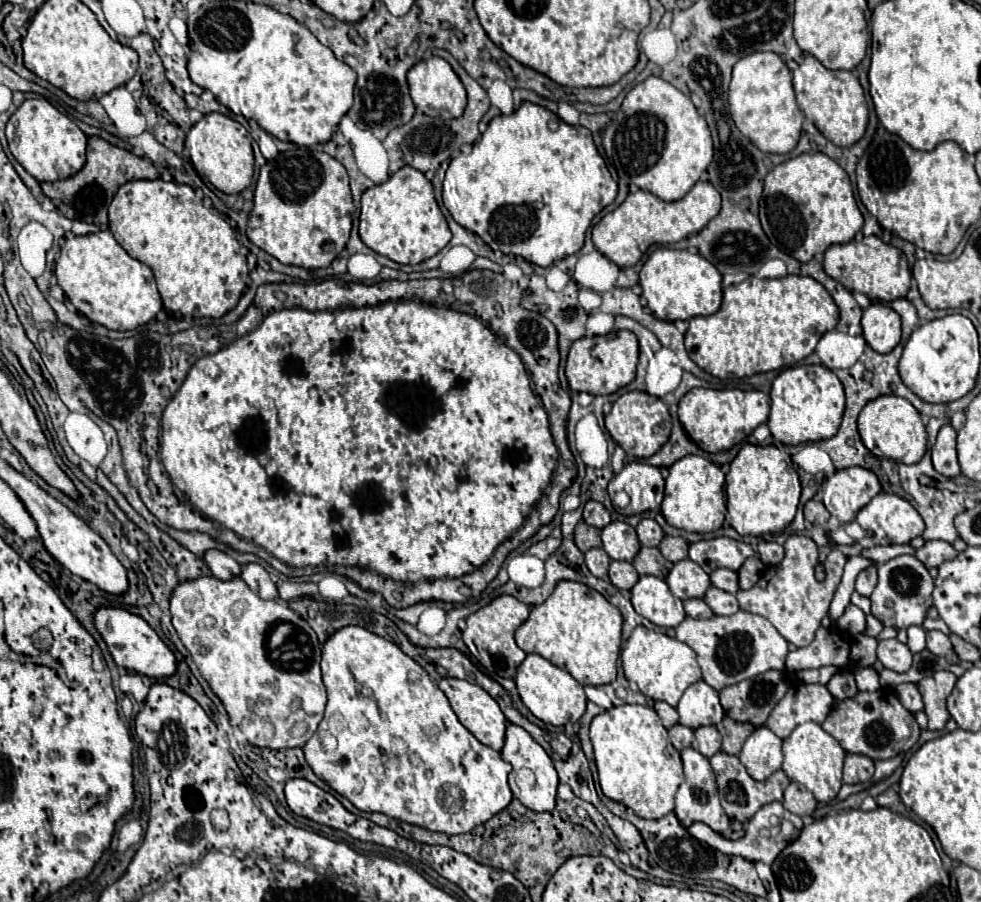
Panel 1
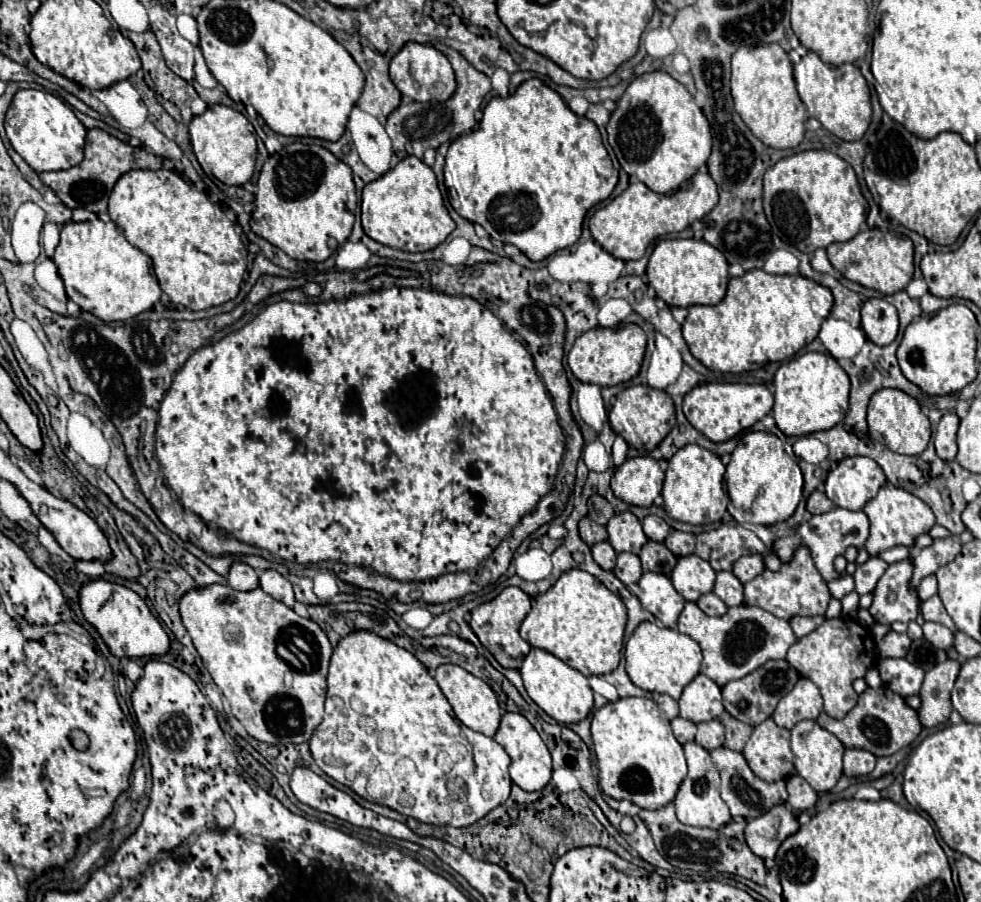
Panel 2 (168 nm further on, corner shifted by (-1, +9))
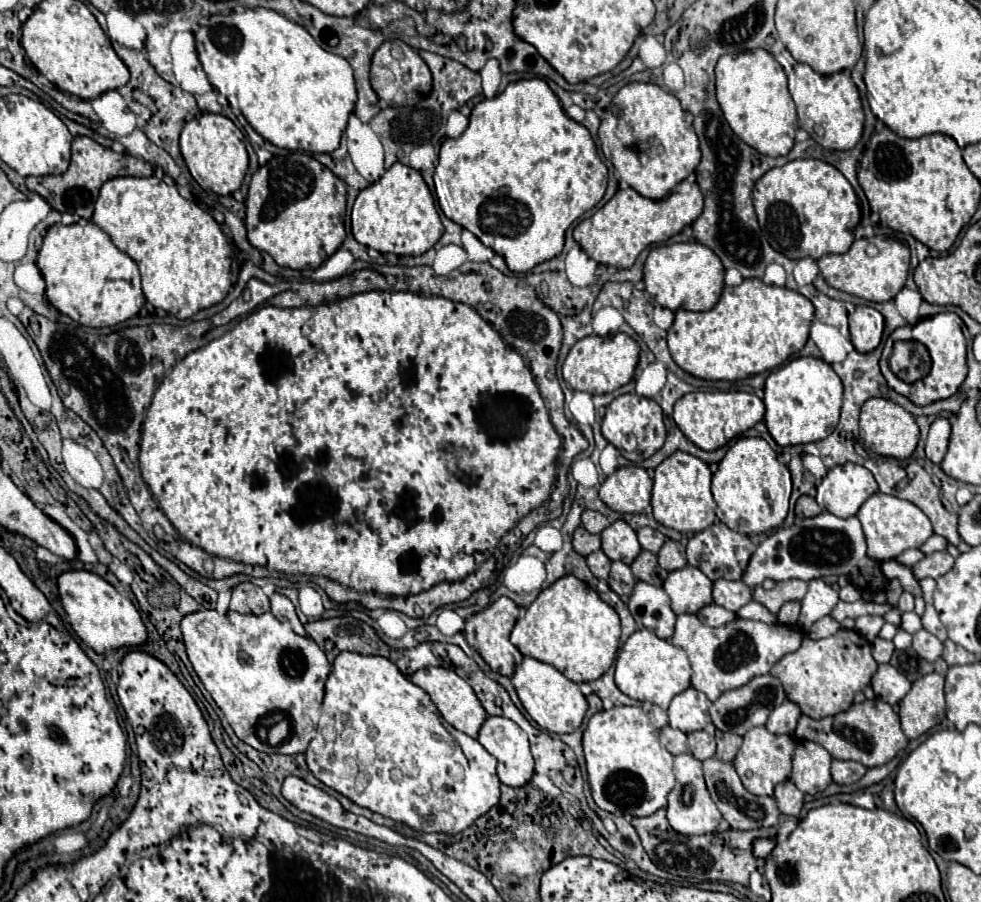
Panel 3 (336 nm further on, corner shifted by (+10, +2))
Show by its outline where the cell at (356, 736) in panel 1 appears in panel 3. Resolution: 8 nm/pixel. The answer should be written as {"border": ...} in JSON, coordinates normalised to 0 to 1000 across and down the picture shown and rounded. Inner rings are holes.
{"border":[[[349,723],[345,725],[340,738],[338,738],[338,745],[334,749],[334,756],[332,756],[332,769],[330,769],[330,778],[328,778],[328,796],[326,796],[326,805],[324,805],[324,812],[322,816],[318,818],[314,831],[312,831],[312,845],[314,845],[314,851],[316,856],[326,865],[330,867],[334,874],[347,878],[349,882],[357,885],[361,891],[369,894],[369,896],[375,896],[379,900],[385,900],[393,907],[400,907],[404,911],[410,911],[422,920],[430,920],[430,922],[451,922],[451,925],[467,925],[471,920],[475,920],[487,905],[495,902],[502,894],[506,894],[506,889],[510,887],[510,865],[506,860],[506,840],[483,818],[475,816],[473,812],[465,809],[463,805],[457,805],[453,800],[453,796],[449,794],[446,785],[442,783],[442,778],[438,776],[438,772],[426,763],[424,758],[418,756],[416,749],[408,747],[408,743],[396,732],[396,729],[389,729],[389,727],[369,727],[369,725],[363,725],[363,723]],[[349,794],[355,794],[355,805],[349,803]]]}

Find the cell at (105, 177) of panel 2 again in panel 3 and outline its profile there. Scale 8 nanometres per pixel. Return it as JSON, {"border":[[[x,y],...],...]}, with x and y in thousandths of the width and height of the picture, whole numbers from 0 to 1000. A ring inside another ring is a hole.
{"border":[[[80,151],[73,157],[73,177],[71,177],[69,191],[65,191],[61,195],[29,195],[27,208],[31,213],[41,215],[55,233],[80,237],[80,239],[92,244],[102,206],[108,200],[118,197],[118,195],[155,195],[155,184],[151,180],[147,180],[145,175],[139,175],[130,169],[118,171],[114,164],[106,164],[88,151]]]}

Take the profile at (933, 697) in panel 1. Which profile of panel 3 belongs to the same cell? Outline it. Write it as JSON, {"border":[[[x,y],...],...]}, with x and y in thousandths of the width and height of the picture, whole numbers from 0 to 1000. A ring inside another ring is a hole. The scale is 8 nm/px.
{"border":[[[944,747],[930,758],[930,765],[917,776],[919,812],[926,820],[944,814],[962,796],[962,749]]]}

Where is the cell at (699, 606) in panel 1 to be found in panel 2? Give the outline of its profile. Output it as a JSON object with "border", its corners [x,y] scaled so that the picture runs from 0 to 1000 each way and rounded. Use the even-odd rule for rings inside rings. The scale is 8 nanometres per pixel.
{"border":[[[719,657],[710,664],[710,671],[715,677],[719,677],[721,682],[737,682],[741,677],[741,671],[729,660],[729,657]]]}

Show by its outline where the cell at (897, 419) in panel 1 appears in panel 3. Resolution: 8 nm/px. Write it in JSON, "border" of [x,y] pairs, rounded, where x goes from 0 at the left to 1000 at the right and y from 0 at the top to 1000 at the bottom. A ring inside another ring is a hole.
{"border":[[[887,441],[881,446],[879,457],[877,457],[877,488],[881,490],[881,494],[885,499],[889,499],[897,506],[922,510],[926,506],[930,506],[930,501],[934,499],[936,483],[938,483],[938,477],[936,477],[932,461],[928,457],[924,457],[919,450],[911,448],[909,443],[903,443],[903,441]]]}

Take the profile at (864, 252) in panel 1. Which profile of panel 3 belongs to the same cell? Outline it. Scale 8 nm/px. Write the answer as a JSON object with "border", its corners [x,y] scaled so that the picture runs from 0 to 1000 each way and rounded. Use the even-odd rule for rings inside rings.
{"border":[[[877,264],[869,271],[869,275],[862,282],[838,284],[834,288],[834,297],[840,310],[852,322],[877,328],[887,335],[905,335],[924,315],[928,297],[928,277],[911,264]]]}

